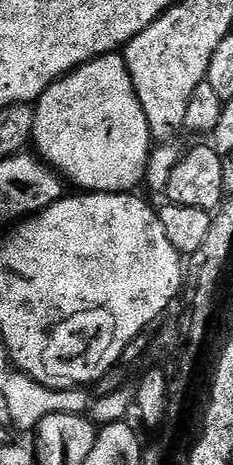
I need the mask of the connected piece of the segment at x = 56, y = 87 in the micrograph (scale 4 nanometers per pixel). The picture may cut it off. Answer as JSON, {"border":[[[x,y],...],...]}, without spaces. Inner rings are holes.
{"border":[[[118,52],[105,54],[77,66],[71,74],[53,82],[34,106],[32,146],[37,157],[58,171],[71,187],[78,186],[74,188],[79,191],[91,194],[129,194],[137,191],[137,186],[141,187],[146,177],[152,139],[125,57]]]}

